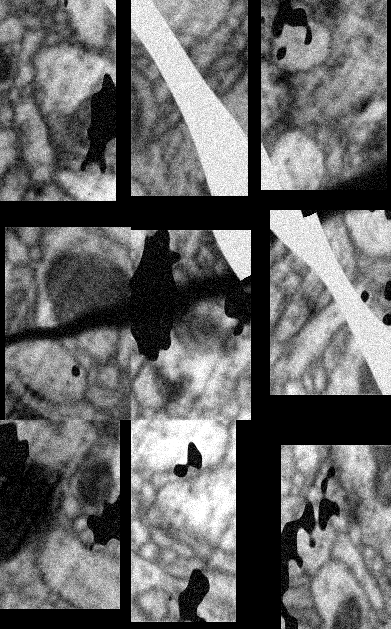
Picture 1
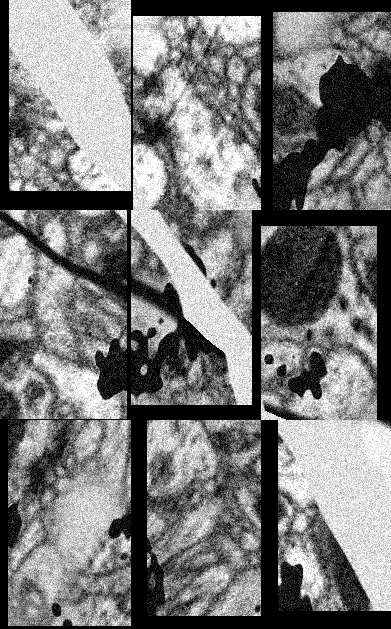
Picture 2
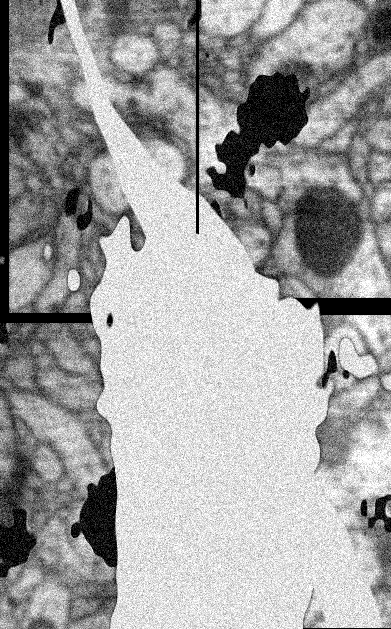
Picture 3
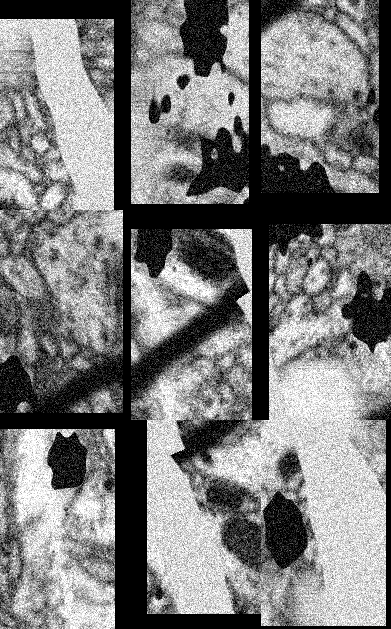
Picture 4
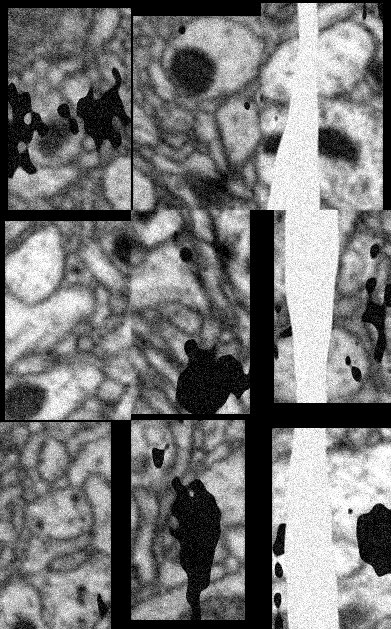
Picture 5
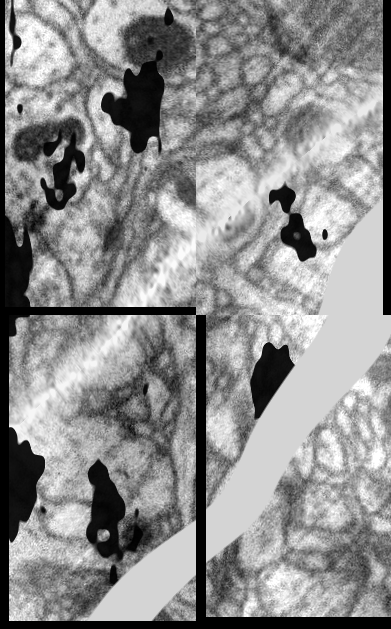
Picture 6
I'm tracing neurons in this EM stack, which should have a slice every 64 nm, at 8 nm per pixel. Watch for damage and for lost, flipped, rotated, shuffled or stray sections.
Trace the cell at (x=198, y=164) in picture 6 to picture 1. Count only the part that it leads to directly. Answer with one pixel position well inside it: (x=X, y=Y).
(x=298, y=164)

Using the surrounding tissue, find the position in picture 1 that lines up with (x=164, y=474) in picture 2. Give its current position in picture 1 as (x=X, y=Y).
(x=182, y=459)

